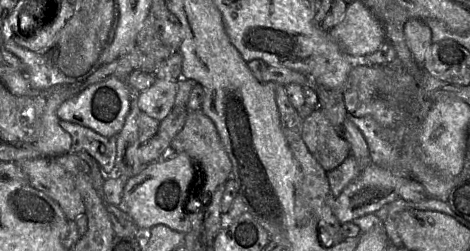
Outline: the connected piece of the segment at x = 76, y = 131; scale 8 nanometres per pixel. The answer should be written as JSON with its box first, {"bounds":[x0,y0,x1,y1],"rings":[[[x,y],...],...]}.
{"bounds":[60,120,117,176],"rings":[[[60,120],[60,125],[72,137],[72,153],[86,152],[99,163],[106,176],[113,175],[111,168],[117,151],[117,137],[107,138],[69,121]]]}

